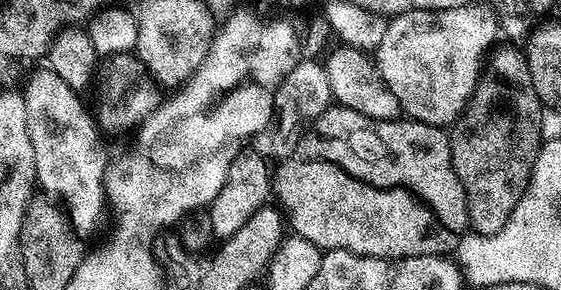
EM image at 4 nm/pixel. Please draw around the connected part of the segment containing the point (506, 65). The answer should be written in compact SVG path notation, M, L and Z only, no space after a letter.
M496 47L488 55L465 110L449 132L453 170L467 195L469 224L481 236L497 234L509 222L545 140L545 109L533 90L526 55L518 47L507 47Z

